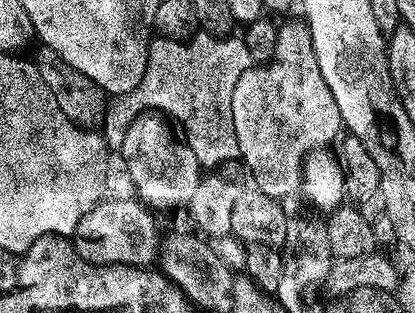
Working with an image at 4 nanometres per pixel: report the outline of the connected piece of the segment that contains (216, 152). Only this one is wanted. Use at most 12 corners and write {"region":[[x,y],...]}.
{"region":[[239,35],[149,45],[135,111],[176,117],[200,166],[233,155]]}

